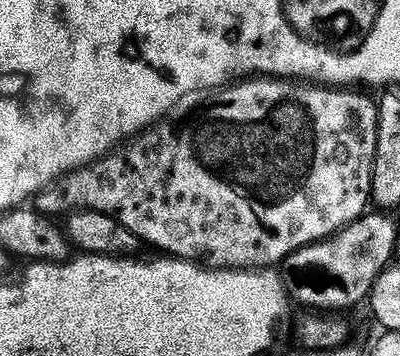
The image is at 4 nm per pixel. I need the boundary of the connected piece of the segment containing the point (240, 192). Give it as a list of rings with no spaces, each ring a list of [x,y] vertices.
[[[263,76],[261,78],[247,78],[241,82],[235,82],[221,89],[221,91],[217,93],[217,96],[218,101],[216,101],[215,104],[208,105],[191,124],[186,124],[183,128],[173,128],[170,122],[159,123],[157,126],[147,128],[145,132],[140,132],[137,136],[125,141],[121,146],[115,148],[113,152],[103,156],[100,160],[94,161],[93,164],[85,168],[79,168],[77,172],[70,172],[68,175],[63,176],[61,180],[51,184],[49,188],[45,188],[44,191],[33,197],[33,207],[41,212],[43,216],[49,216],[51,218],[58,218],[58,215],[61,217],[63,214],[69,213],[72,206],[78,210],[89,210],[91,212],[99,212],[100,214],[108,214],[112,218],[116,218],[116,222],[120,222],[120,226],[124,226],[129,232],[140,237],[143,245],[150,247],[151,244],[152,247],[159,248],[159,250],[162,251],[159,253],[165,254],[167,257],[197,262],[211,268],[236,268],[239,270],[268,270],[273,266],[278,266],[274,264],[280,263],[281,265],[283,262],[286,262],[294,252],[298,252],[311,244],[316,244],[318,241],[324,241],[329,237],[337,236],[342,229],[348,228],[350,224],[355,223],[358,219],[367,214],[372,204],[370,187],[372,186],[373,166],[374,159],[376,158],[379,111],[379,105],[376,103],[375,97],[370,97],[373,95],[367,94],[362,90],[339,90],[337,87],[323,86],[317,82],[307,82],[293,78],[279,78],[277,76]]]

